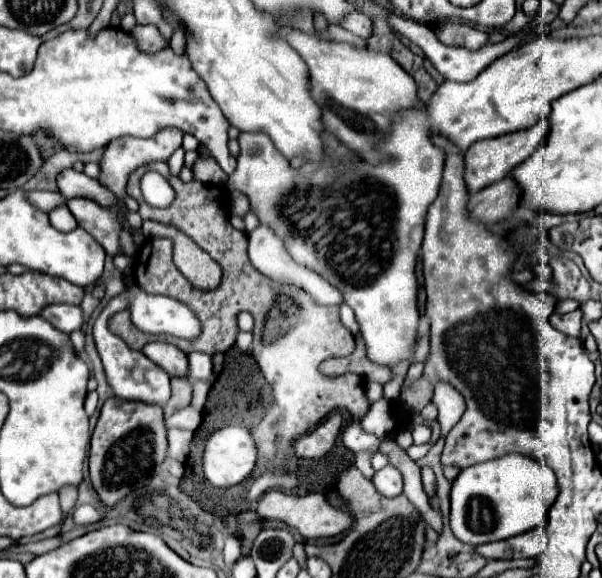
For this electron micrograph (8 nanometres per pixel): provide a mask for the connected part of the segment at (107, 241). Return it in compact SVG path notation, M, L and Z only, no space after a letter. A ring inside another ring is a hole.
M70 199L66 205L72 211L72 215L76 217L78 227L88 231L104 247L104 251L108 255L114 257L120 253L118 233L120 233L122 225L112 211L100 207L98 203L90 201L90 199Z

